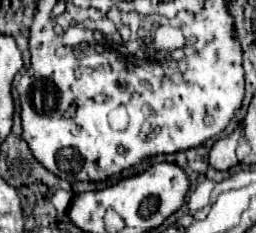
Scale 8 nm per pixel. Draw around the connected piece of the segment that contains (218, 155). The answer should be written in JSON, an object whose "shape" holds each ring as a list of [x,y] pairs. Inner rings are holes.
{"shape":[[[234,130],[230,136],[226,136],[224,140],[218,140],[212,150],[210,150],[210,166],[216,170],[230,170],[234,168],[236,162],[236,144],[238,144],[238,136],[240,130]]]}

